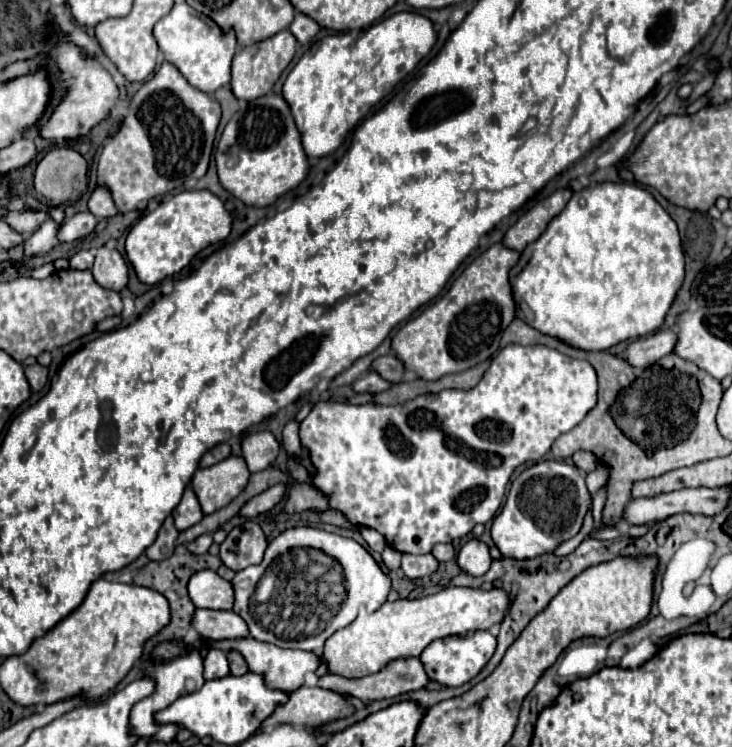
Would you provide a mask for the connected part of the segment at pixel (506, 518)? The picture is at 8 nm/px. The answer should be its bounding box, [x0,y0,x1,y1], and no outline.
[493,461,591,561]

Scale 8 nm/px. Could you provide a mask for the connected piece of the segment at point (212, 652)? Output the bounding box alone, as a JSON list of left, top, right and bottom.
[203,649,229,681]

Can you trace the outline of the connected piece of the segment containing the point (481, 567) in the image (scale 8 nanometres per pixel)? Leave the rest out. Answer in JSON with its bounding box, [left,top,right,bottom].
[459,537,491,575]

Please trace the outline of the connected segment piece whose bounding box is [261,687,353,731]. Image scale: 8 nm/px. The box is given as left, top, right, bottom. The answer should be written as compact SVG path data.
M299 687L297 691L289 693L289 699L285 703L275 707L275 711L261 723L261 729L269 731L279 723L315 727L339 717L347 717L351 713L353 709L335 691L321 687Z

